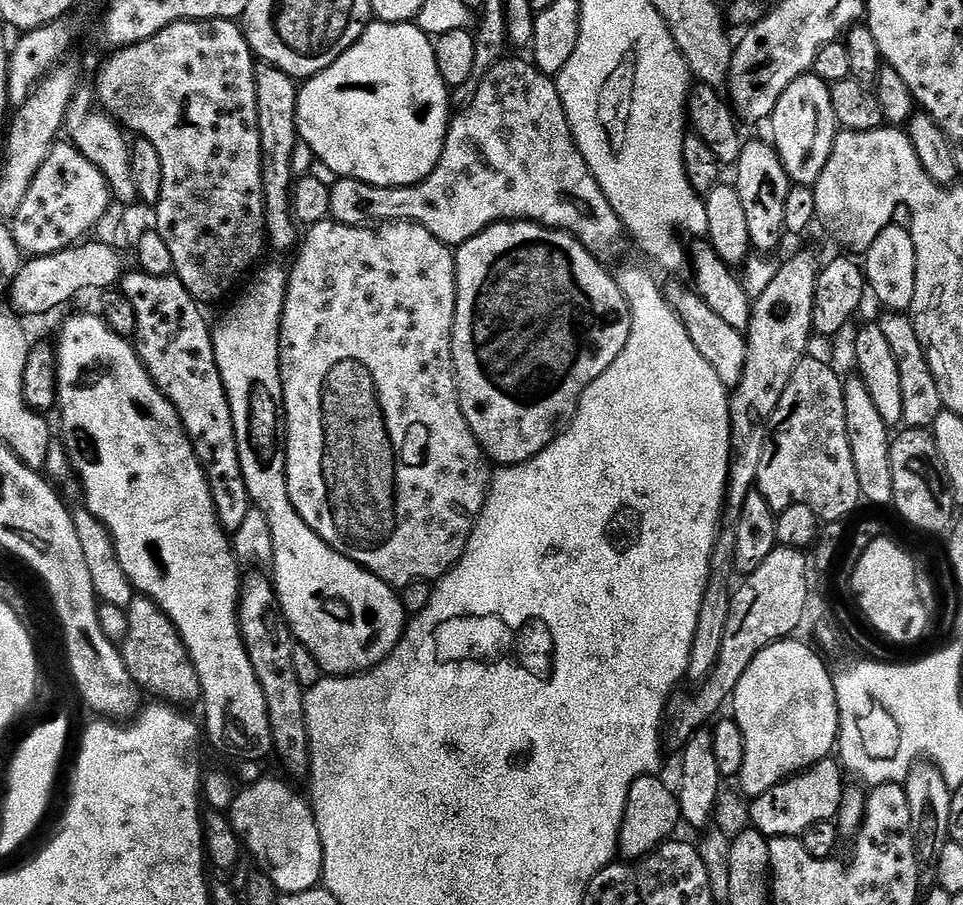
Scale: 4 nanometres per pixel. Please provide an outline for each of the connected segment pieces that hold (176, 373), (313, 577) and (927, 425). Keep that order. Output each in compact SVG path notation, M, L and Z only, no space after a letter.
M135 271L124 274L120 291L134 306L134 346L144 368L160 392L175 406L184 431L192 441L196 457L205 469L215 464L240 467L228 393L213 352L211 327L206 324L199 303L174 274L155 276L149 272Z
M304 521L300 524L292 524L292 528L288 528L288 532L276 532L272 536L272 540L273 558L270 563L270 569L272 569L270 576L274 581L276 598L280 602L280 611L284 613L284 623L288 625L291 635L295 637L298 644L305 647L320 664L321 669L332 676L363 674L375 668L377 664L382 664L387 656L395 650L405 632L406 617L404 618L404 604L396 597L399 596L397 589L393 588L391 584L387 584L385 580L380 580L376 577L375 572L368 571L367 568L363 568L360 564L357 564L356 561L339 553L338 550L332 549L331 546L320 538L319 534L312 530Z
M885 311L879 317L878 323L882 333L886 336L886 341L893 348L898 372L901 374L903 423L909 424L912 428L931 429L935 419L945 409L944 399L940 393L940 381L936 379L932 367L928 364L925 345L916 333L916 325L905 313L889 311Z

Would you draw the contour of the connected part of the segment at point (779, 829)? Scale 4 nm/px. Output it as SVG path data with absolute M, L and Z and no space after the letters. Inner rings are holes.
M839 759L819 760L813 768L775 784L751 801L751 827L762 835L803 837L804 831L823 820L835 821L844 800L845 769Z

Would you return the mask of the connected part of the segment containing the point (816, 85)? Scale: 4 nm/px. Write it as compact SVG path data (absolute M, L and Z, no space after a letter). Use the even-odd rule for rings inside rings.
M815 73L800 76L775 104L770 117L774 150L780 156L791 183L813 187L823 177L840 127L834 113L831 85Z

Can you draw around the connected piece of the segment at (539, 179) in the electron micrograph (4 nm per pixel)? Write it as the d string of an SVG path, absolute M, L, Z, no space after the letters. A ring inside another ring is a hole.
M501 59L483 73L484 81L472 105L451 117L436 169L421 184L411 184L409 188L379 188L361 180L337 179L328 192L331 219L355 228L365 227L369 222L421 224L434 238L449 246L464 244L494 224L531 222L568 233L601 262L618 259L626 244L625 228L575 144L555 79L537 70L535 63L527 59L508 59Z

